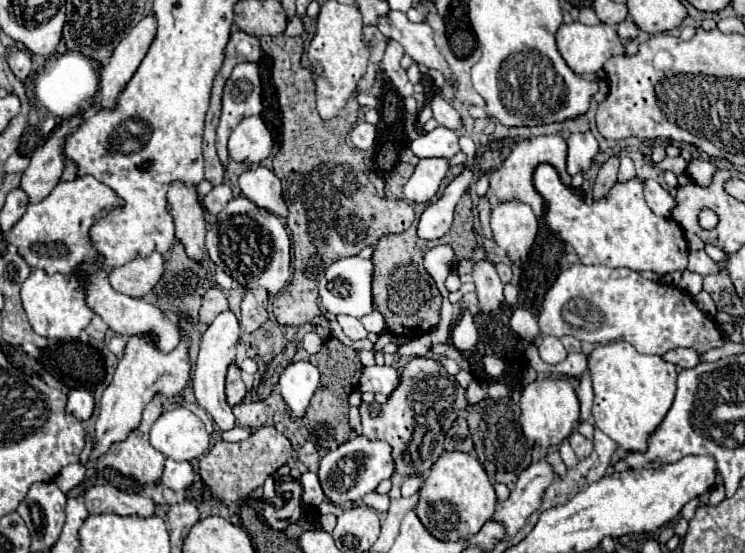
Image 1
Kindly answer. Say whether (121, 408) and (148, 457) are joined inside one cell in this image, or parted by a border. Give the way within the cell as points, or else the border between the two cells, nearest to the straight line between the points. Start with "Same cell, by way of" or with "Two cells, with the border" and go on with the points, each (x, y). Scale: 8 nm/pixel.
Two cells, with the border (102, 455), (108, 451), (112, 443), (123, 441), (130, 431), (134, 431), (135, 428), (139, 427), (146, 405), (154, 398), (154, 395), (159, 394)

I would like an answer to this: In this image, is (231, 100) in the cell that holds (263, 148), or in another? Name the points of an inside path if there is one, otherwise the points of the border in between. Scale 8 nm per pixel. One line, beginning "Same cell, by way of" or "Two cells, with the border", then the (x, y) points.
Two cells, with the border (230, 160), (227, 142), (230, 138), (230, 135), (232, 134), (232, 131), (242, 122), (242, 119), (254, 115), (262, 115)

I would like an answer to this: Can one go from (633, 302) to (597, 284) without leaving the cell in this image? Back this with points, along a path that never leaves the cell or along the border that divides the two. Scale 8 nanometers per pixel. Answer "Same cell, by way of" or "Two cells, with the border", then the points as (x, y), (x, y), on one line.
Same cell, by way of (620, 287)

